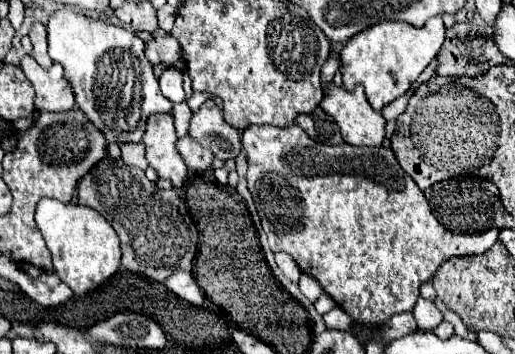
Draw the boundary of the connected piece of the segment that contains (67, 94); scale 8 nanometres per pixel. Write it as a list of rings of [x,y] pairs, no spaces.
[[[30,55],[20,61],[28,81],[36,89],[36,109],[40,111],[66,111],[76,105],[70,81],[66,81],[62,65],[54,63],[50,69],[42,69]]]

